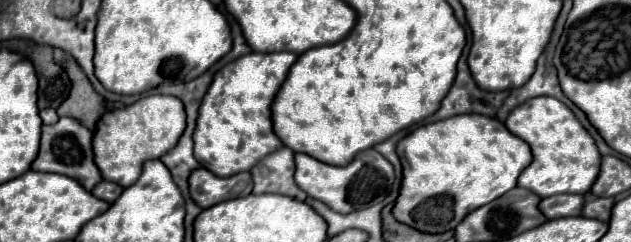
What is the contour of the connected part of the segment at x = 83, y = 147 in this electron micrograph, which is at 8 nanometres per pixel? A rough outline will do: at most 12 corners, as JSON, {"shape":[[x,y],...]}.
{"shape":[[74,118],[42,126],[32,170],[102,182],[92,132]]}

